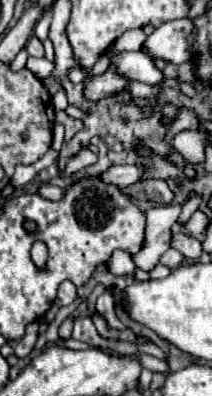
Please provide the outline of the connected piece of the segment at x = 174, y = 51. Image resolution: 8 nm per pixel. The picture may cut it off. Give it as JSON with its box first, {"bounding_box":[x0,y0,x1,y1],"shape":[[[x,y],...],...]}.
{"bounding_box":[145,18,195,64],"shape":[[[181,18],[181,20],[171,20],[155,28],[153,34],[147,36],[145,40],[145,54],[149,58],[161,58],[171,64],[183,64],[191,60],[189,44],[193,44],[195,28],[193,20]]]}

